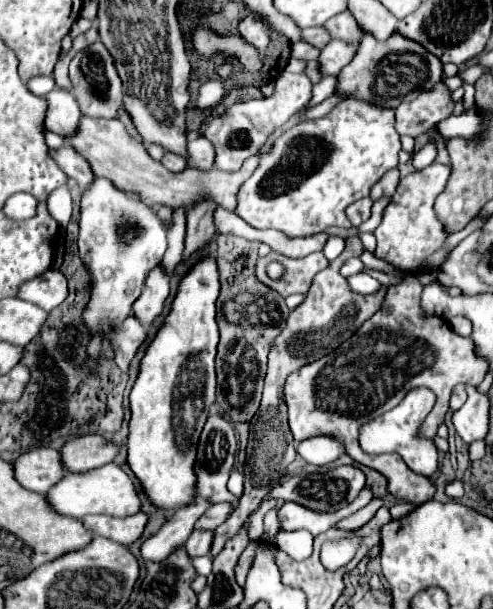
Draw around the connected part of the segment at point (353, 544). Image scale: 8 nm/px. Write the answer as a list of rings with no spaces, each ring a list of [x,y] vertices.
[[[345,537],[339,541],[327,541],[321,547],[321,563],[325,569],[339,569],[354,557],[362,541],[361,537]]]

